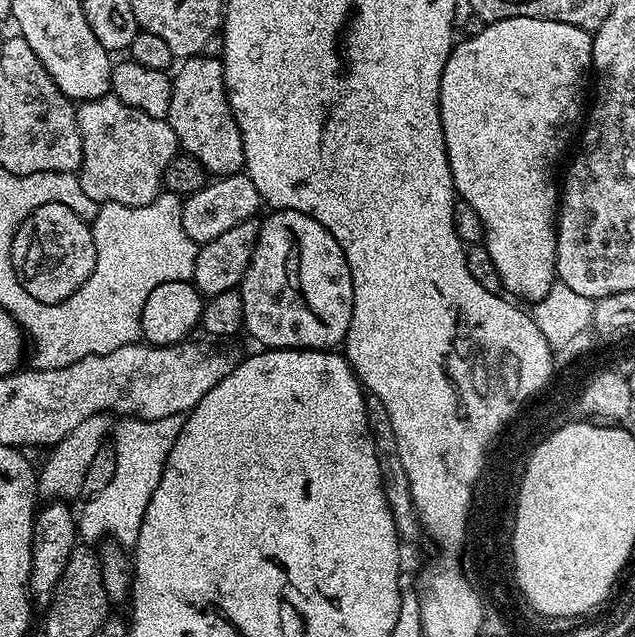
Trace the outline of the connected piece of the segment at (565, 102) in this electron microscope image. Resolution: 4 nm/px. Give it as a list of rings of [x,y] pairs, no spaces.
[[[509,18],[488,23],[479,34],[460,39],[452,47],[449,58],[445,62],[445,70],[441,74],[441,90],[439,91],[439,113],[445,134],[445,146],[449,166],[453,174],[453,182],[458,199],[462,203],[473,206],[477,210],[477,218],[483,223],[485,246],[489,250],[489,258],[493,258],[493,266],[497,266],[497,274],[501,274],[504,289],[512,297],[520,296],[530,302],[539,301],[548,294],[557,281],[555,270],[555,237],[557,235],[557,213],[561,203],[561,184],[555,181],[555,171],[559,168],[559,159],[579,124],[579,111],[583,108],[583,79],[588,79],[591,68],[592,33],[584,28],[569,26],[565,22],[538,20],[537,18]]]

